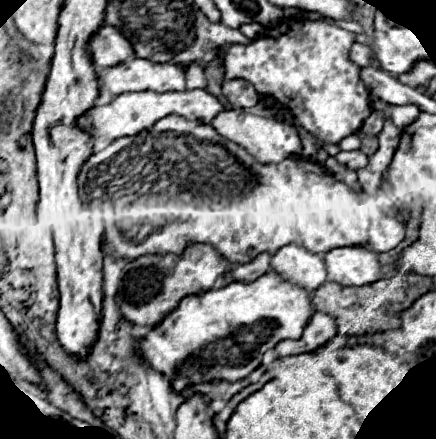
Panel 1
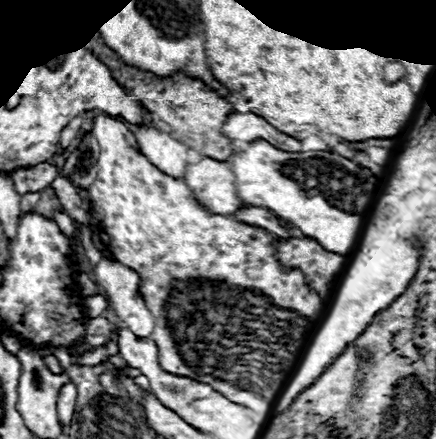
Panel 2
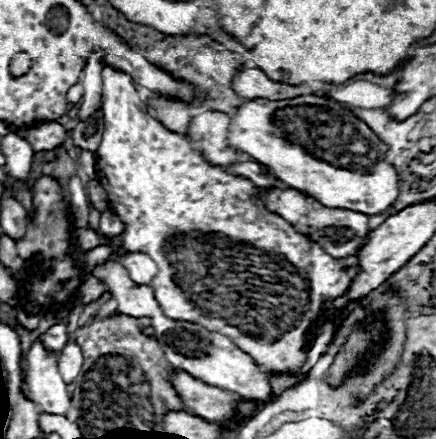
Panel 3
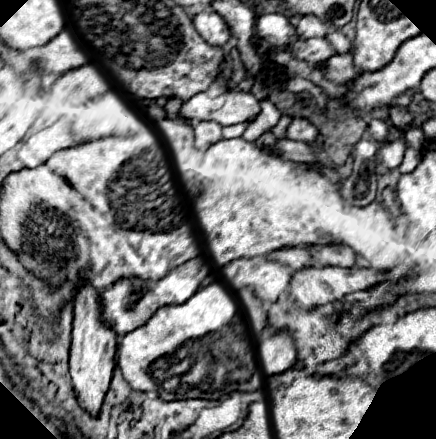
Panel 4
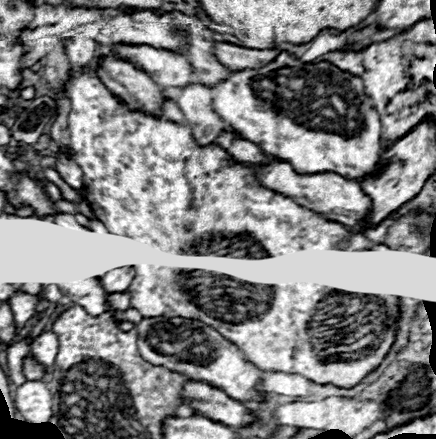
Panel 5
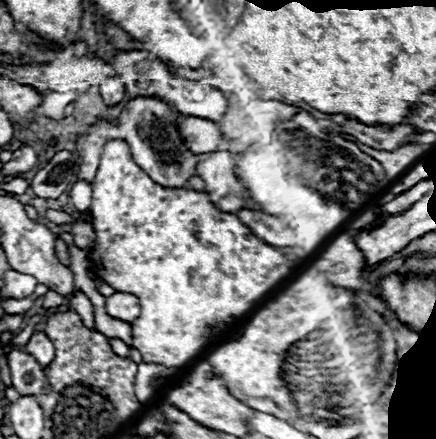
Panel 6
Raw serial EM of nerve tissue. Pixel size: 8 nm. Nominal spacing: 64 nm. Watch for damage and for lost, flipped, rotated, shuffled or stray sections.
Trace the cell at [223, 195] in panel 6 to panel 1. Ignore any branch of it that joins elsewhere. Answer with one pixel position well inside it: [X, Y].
[296, 265]

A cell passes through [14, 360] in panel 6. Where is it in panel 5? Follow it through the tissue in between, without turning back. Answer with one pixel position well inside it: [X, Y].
[34, 371]

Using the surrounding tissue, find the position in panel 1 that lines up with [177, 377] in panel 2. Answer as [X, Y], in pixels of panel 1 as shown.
[159, 116]

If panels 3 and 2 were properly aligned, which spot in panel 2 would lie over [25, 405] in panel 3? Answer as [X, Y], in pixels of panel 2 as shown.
[21, 434]

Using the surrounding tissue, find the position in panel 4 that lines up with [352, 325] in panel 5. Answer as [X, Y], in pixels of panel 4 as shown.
[41, 240]

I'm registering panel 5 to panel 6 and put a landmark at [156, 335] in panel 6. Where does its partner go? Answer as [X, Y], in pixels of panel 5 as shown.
[153, 293]

